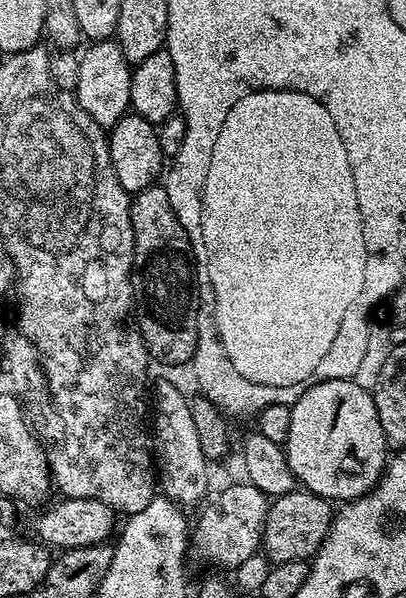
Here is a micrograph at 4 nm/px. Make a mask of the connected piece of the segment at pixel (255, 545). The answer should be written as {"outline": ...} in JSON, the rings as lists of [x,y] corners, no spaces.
{"outline":[[[249,481],[234,483],[226,487],[201,513],[196,527],[190,533],[190,553],[200,561],[218,567],[237,569],[248,557],[259,554],[266,514],[271,500],[257,485]]]}

